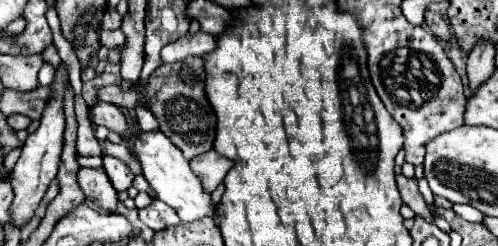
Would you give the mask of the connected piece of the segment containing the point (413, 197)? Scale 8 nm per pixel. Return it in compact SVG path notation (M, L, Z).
M397 175L397 185L401 191L401 197L405 205L409 205L416 215L423 215L423 218L429 223L434 220L433 215L427 208L426 202L417 189L417 181L407 179L403 175Z

